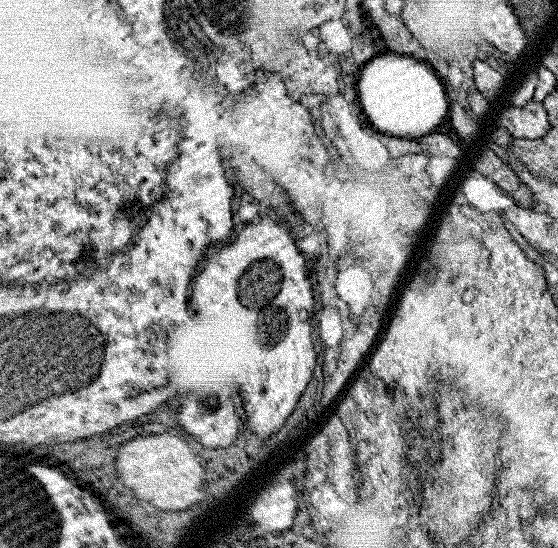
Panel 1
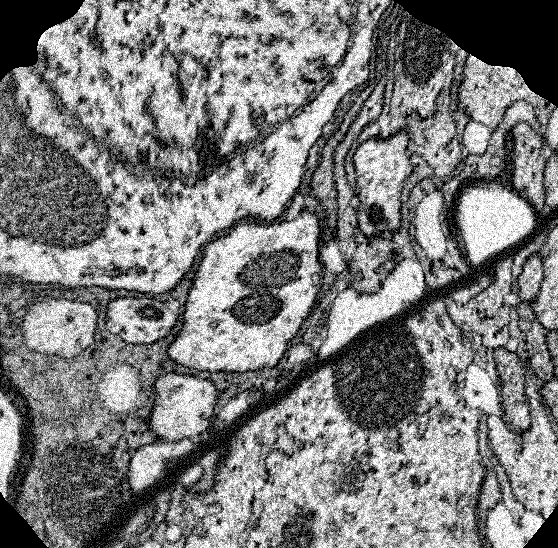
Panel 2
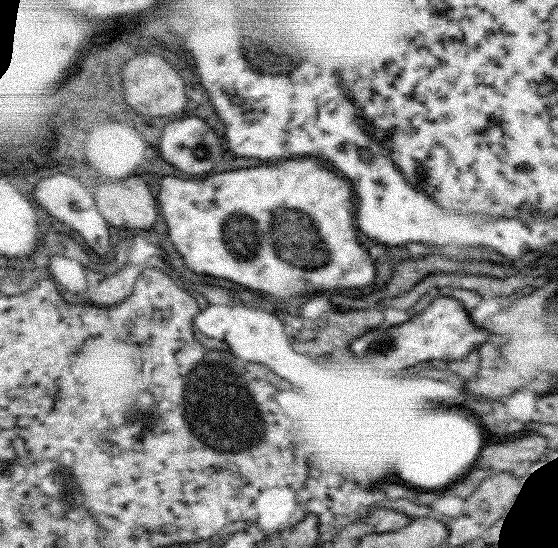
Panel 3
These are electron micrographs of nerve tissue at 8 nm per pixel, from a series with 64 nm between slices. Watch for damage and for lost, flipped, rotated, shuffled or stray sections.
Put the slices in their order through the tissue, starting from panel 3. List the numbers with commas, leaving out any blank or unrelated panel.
3, 2, 1

